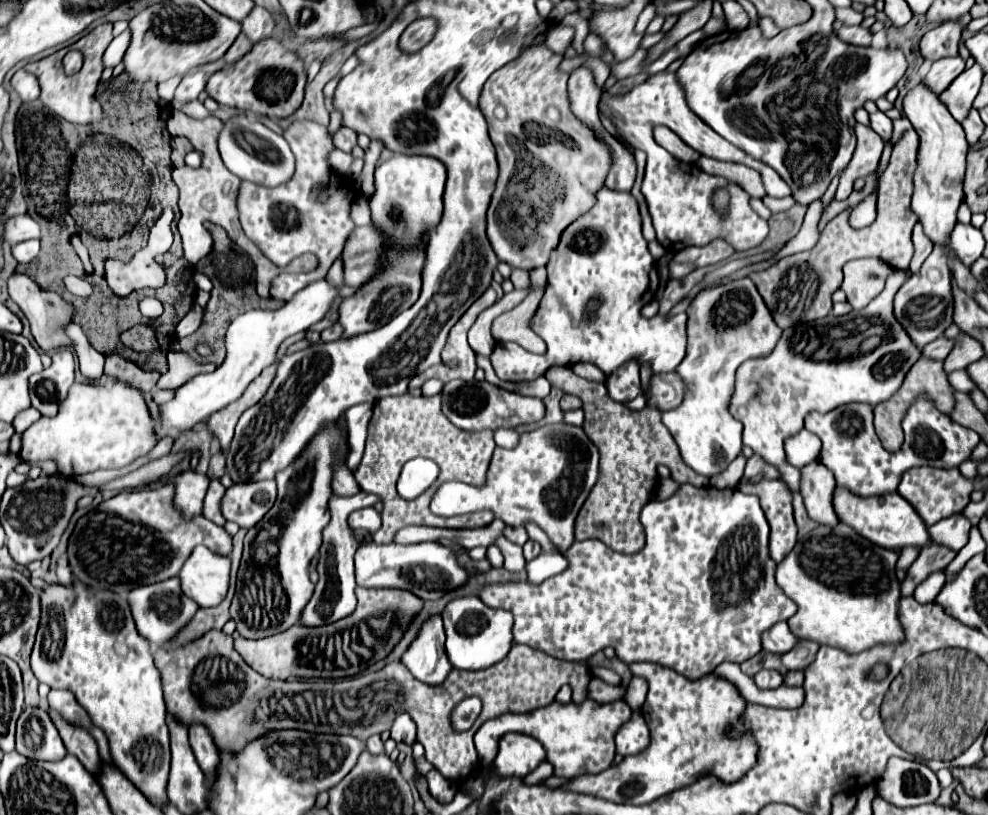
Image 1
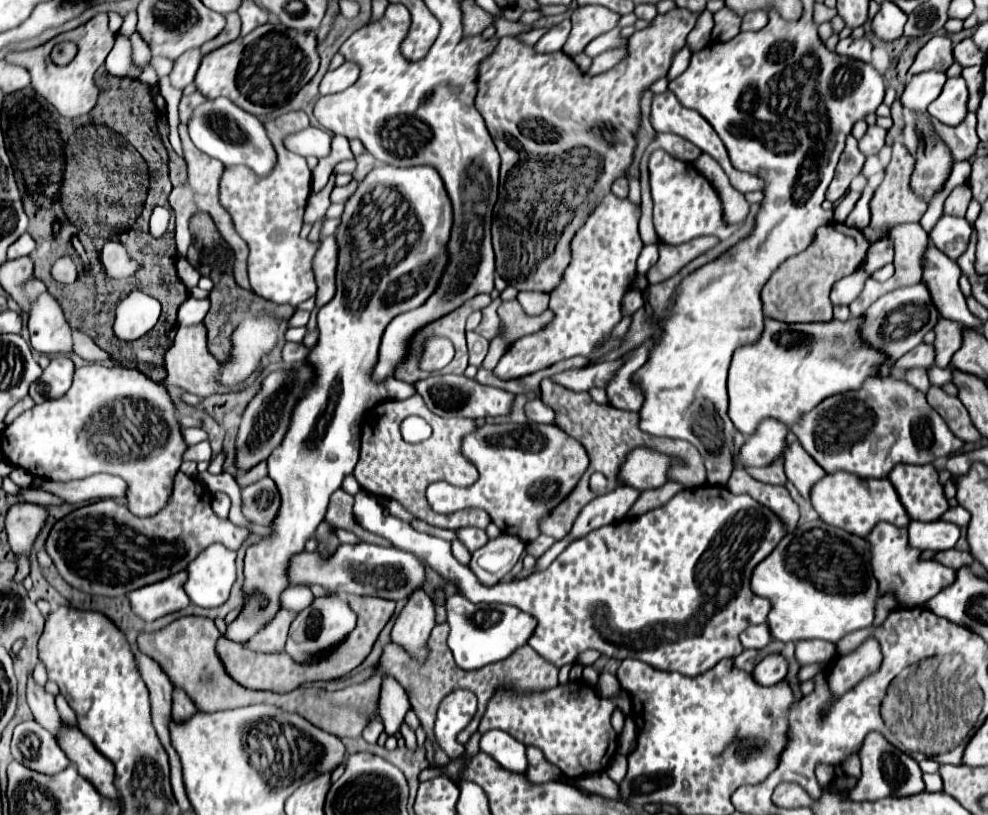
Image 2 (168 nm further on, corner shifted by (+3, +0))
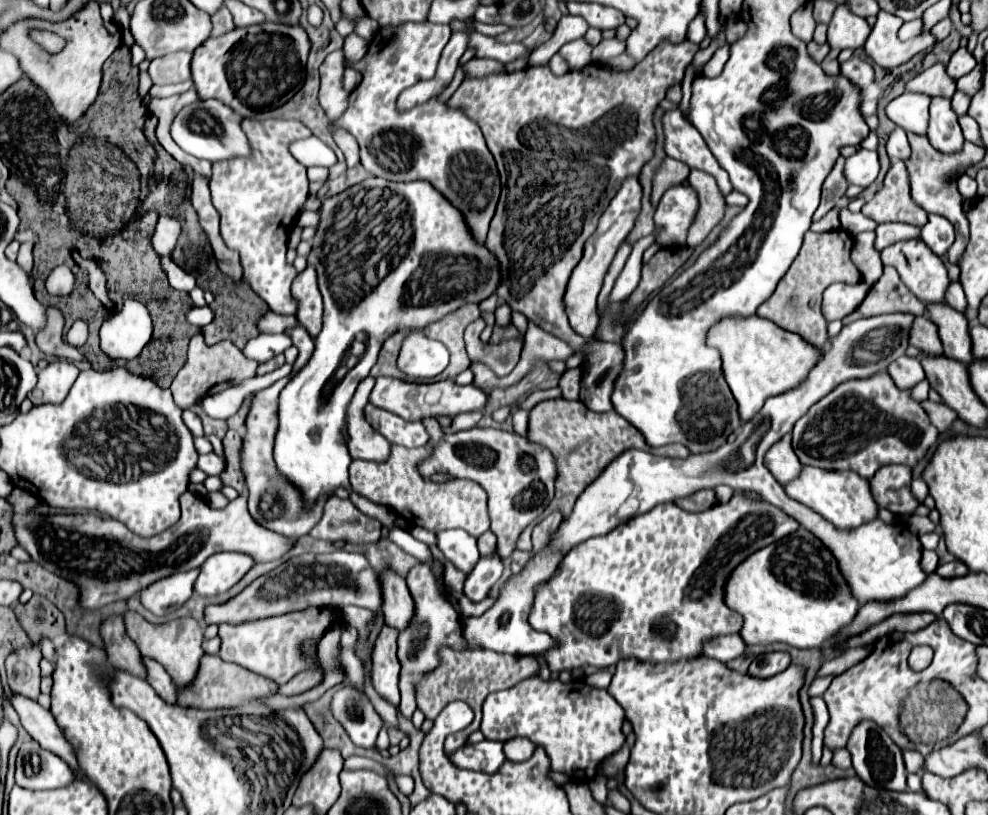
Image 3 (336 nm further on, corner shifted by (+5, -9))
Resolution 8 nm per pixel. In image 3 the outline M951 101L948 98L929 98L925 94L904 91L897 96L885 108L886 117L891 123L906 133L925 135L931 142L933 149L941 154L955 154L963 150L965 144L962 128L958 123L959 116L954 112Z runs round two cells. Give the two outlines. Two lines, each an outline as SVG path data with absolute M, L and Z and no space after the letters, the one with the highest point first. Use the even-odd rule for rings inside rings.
M904 91L885 108L891 123L906 133L926 135L929 126L929 106L931 98L925 94Z
M932 98L929 106L929 126L926 137L933 149L941 154L955 154L963 150L965 144L959 116L954 112L948 98Z

